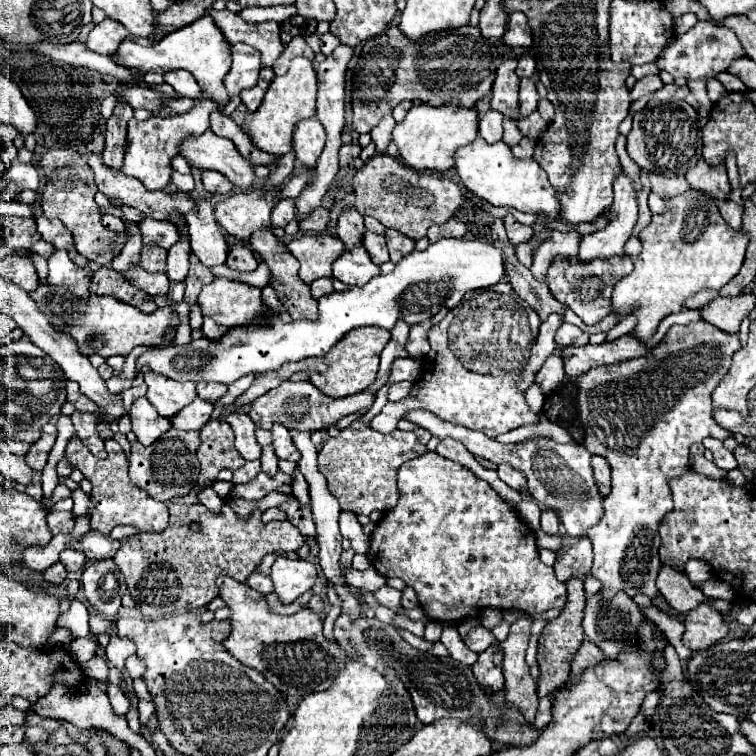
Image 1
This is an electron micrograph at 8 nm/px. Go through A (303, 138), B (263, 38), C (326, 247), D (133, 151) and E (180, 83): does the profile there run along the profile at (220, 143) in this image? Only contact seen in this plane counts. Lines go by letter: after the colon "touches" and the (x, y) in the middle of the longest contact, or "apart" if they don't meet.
A: apart
B: apart
C: apart
D: touches (190, 137)
E: apart

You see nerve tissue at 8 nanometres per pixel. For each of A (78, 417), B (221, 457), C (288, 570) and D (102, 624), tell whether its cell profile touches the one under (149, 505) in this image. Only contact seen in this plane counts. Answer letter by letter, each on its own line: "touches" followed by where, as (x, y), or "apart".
A: touches (89, 449)
B: apart
C: apart
D: apart

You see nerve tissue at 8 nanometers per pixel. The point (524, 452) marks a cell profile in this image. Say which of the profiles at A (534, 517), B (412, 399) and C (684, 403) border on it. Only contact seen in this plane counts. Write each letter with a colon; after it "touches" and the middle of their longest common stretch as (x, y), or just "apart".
A: touches (535, 501)
B: touches (450, 422)
C: touches (599, 518)

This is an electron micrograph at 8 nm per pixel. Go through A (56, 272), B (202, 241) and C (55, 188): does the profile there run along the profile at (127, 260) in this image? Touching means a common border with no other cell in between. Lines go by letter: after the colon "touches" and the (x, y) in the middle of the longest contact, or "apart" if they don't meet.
A: apart
B: apart
C: touches (122, 249)

